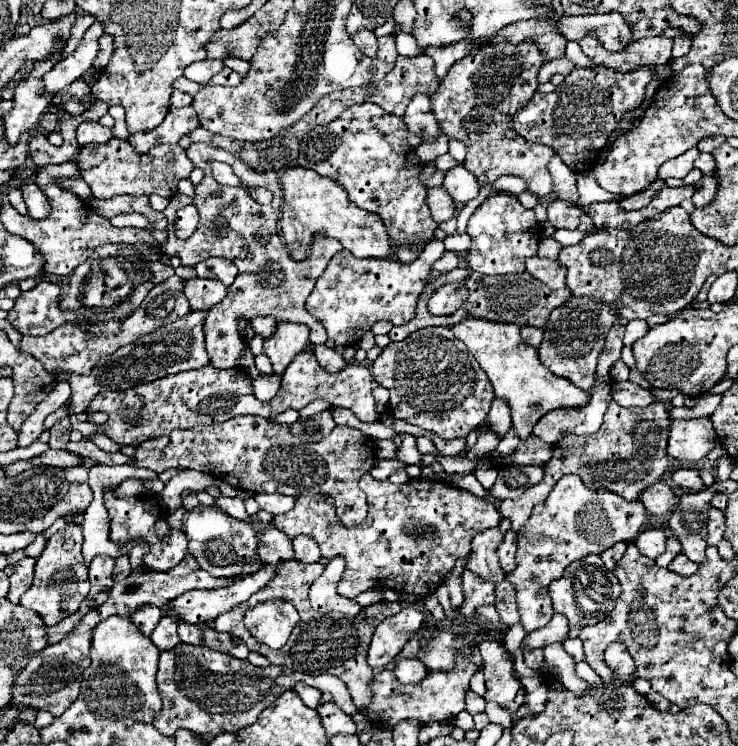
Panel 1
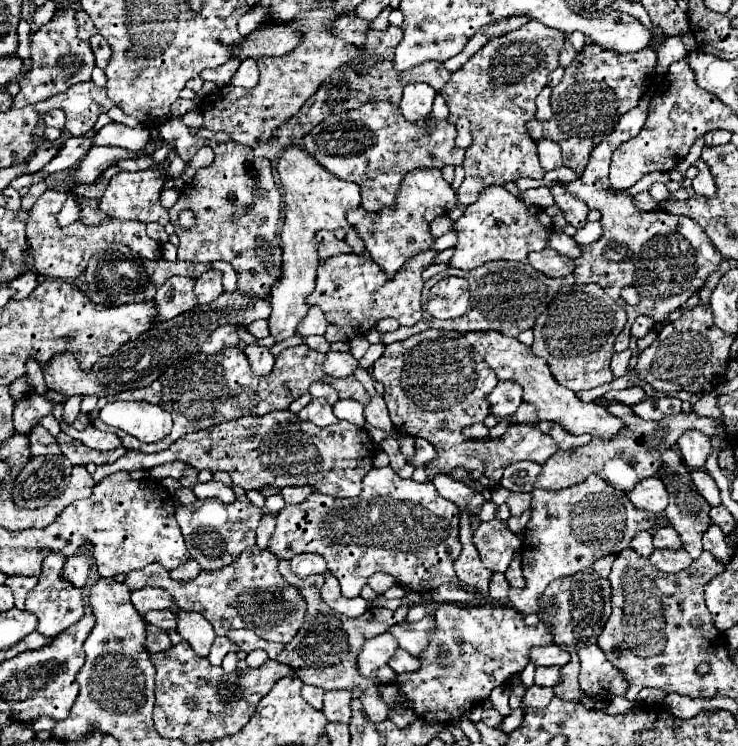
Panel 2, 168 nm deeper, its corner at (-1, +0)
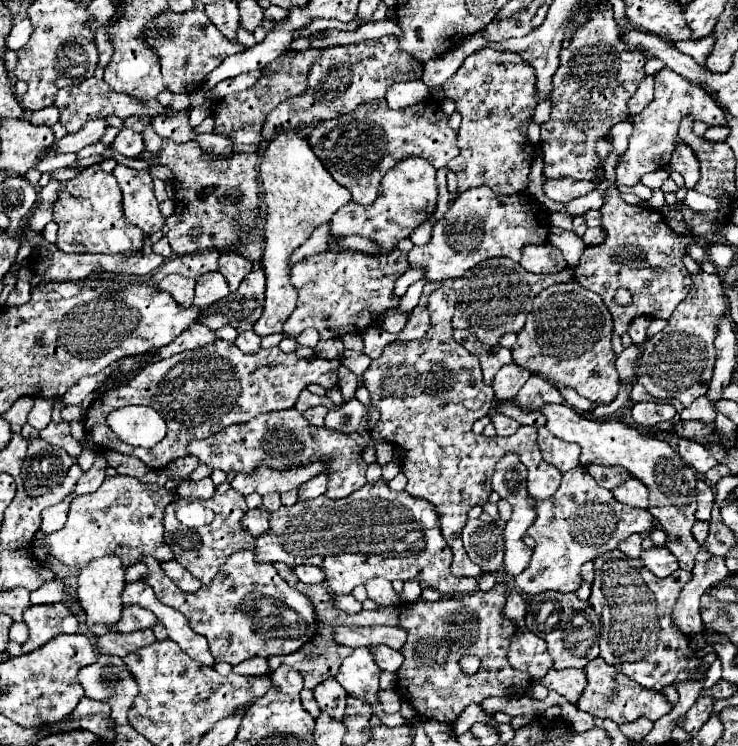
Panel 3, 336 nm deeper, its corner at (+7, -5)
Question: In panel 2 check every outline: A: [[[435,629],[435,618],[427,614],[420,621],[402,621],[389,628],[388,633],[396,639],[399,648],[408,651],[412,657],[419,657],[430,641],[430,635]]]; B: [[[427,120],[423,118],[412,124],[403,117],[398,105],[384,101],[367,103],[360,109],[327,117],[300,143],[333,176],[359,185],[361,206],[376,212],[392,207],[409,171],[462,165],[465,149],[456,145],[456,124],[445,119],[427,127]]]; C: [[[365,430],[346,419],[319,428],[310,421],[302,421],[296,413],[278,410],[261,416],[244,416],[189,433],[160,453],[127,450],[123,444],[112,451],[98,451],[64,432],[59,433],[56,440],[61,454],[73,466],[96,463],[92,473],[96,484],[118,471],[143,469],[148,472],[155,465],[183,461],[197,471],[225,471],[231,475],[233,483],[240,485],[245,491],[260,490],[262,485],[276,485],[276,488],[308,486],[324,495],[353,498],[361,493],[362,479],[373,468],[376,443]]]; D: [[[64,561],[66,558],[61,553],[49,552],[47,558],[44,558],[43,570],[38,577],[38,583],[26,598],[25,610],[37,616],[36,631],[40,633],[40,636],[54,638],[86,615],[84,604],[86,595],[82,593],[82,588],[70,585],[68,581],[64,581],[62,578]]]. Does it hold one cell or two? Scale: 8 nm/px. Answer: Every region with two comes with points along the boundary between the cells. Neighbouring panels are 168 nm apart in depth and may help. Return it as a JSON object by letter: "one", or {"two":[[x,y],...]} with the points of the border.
{"A":"one","B":"one","C":{"two":[[128,452],[112,462],[103,462],[96,465]]},"D":"one"}

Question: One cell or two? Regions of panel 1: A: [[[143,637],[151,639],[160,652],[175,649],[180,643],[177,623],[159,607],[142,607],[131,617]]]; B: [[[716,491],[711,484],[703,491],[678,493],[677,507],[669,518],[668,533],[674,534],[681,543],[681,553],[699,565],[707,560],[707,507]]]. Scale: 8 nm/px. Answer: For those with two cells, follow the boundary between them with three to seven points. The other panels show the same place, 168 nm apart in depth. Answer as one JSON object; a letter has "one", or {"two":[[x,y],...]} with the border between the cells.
{"A":{"two":[[164,613],[150,633],[150,637]]},"B":"one"}

